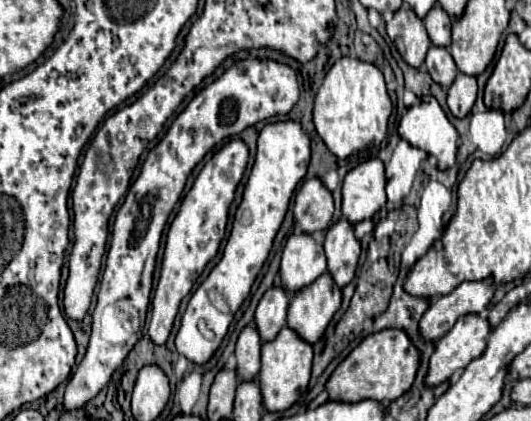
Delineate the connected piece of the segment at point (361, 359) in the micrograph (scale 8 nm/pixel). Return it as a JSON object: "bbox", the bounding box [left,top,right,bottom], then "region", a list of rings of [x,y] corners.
{"bbox":[327,328,421,402],"region":[[[397,328],[381,330],[367,336],[331,374],[327,382],[329,400],[343,400],[343,402],[359,402],[359,400],[379,400],[379,402],[393,402],[401,394],[405,394],[419,370],[421,364],[421,350],[409,340],[407,332]]]}

